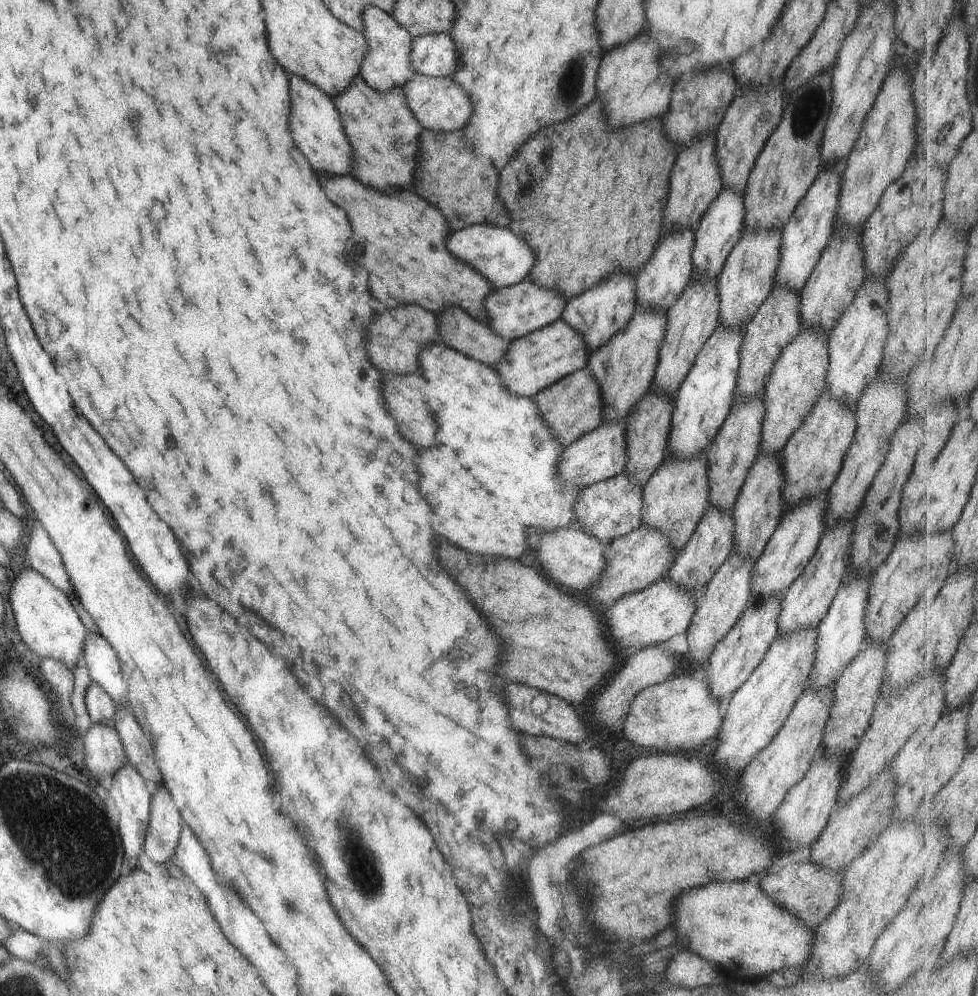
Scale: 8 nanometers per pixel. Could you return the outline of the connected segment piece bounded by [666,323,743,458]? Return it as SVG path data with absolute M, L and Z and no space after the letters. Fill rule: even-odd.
M719 323L699 348L691 370L675 392L667 453L675 454L677 458L693 458L703 452L703 448L707 449L721 428L735 396L742 333L741 329L727 328L724 323Z

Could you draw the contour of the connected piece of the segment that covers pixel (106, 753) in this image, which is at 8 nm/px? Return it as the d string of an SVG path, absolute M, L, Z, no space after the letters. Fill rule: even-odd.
M92 723L85 730L83 741L83 766L103 789L110 778L126 763L121 742L112 726Z

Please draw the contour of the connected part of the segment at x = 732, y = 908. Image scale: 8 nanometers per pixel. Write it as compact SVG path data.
M745 880L729 882L711 882L705 886L697 886L693 890L683 890L675 904L675 930L677 938L683 940L685 948L695 952L707 962L717 964L719 968L725 968L731 972L737 980L751 980L759 976L767 976L781 968L803 967L803 964L811 958L811 944L813 944L814 928L806 926L791 914L791 910L785 910L769 900L765 892L759 888L759 882L751 884Z

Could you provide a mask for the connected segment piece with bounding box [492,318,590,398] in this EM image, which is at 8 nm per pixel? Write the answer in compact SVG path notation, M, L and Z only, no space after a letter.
M559 318L541 329L511 341L505 354L501 356L501 362L495 362L492 368L499 374L501 384L511 394L532 398L558 379L586 367L589 354L589 348L585 346L579 330L573 330Z

